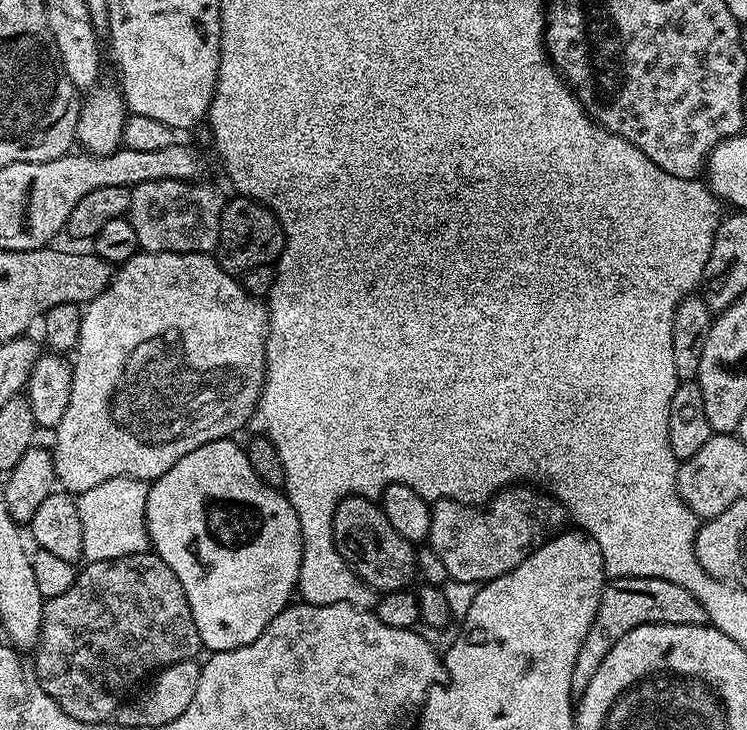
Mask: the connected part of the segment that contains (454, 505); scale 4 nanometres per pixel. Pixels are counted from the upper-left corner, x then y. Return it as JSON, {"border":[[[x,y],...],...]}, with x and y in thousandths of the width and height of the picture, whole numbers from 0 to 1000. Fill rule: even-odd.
{"border":[[[681,666],[647,693],[606,685],[582,686],[570,745],[592,764],[601,795],[644,801],[672,792],[693,770],[704,770],[711,756],[756,722],[755,712],[755,695],[732,673],[718,666]]]}

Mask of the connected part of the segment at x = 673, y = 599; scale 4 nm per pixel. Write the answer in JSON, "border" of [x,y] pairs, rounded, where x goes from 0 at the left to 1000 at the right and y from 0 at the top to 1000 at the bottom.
{"border":[[[826,789],[815,793],[806,808],[806,819],[801,830],[801,841],[790,858],[790,868],[784,868],[784,879],[779,879],[779,890],[774,890],[774,907],[768,907],[768,929],[766,947],[775,951],[790,940],[790,929],[795,929],[801,912],[811,903],[811,896],[822,890],[822,879],[843,863],[861,855],[917,855],[934,858],[948,855],[945,836],[940,836],[940,825],[929,819],[913,803],[902,803],[902,797],[892,797],[886,792],[838,792]]]}

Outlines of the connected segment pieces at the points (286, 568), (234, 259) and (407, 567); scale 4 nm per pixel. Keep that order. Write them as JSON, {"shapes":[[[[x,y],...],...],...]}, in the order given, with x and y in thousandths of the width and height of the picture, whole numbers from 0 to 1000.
{"shapes":[[[[311,600],[276,605],[270,611],[265,611],[265,616],[254,616],[254,622],[238,627],[238,633],[233,633],[233,638],[228,638],[228,644],[222,644],[222,649],[202,659],[193,700],[193,718],[198,722],[198,738],[202,749],[209,760],[217,764],[217,770],[222,770],[222,775],[228,775],[228,781],[233,781],[233,786],[238,786],[238,797],[244,797],[244,808],[249,808],[249,819],[254,825],[254,836],[260,841],[260,858],[265,858],[268,881],[280,895],[319,890],[324,885],[340,879],[340,874],[345,874],[345,868],[351,868],[351,863],[356,863],[356,858],[361,858],[365,847],[379,833],[386,832],[402,797],[404,726],[399,721],[399,704],[394,699],[394,693],[388,693],[386,681],[376,670],[361,667],[356,660],[351,660],[351,655],[345,655],[345,649],[340,649],[340,638],[335,638],[331,618],[323,610],[320,614],[315,608],[316,605]]],[[[312,267],[297,288],[297,304],[289,333],[289,358],[304,373],[324,375],[340,370],[340,364],[368,363],[380,345],[380,316],[372,299],[355,279],[336,274],[333,268]]],[[[465,679],[447,701],[444,736],[452,759],[458,759],[459,767],[477,782],[479,792],[485,792],[485,797],[490,797],[494,805],[505,812],[545,807],[550,801],[546,799],[554,792],[558,793],[557,751],[544,737],[538,737],[538,732],[533,732],[527,721],[522,721],[522,710],[517,710],[517,704],[502,684],[491,679]]]]}

